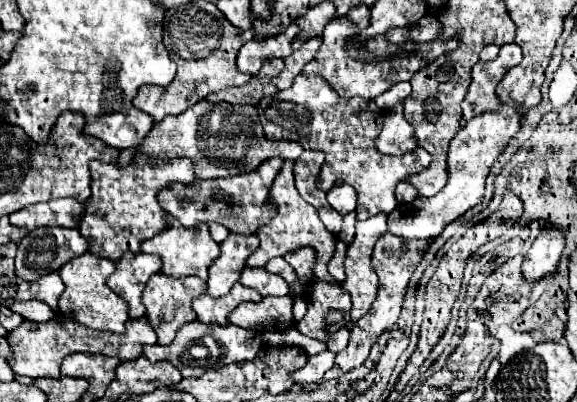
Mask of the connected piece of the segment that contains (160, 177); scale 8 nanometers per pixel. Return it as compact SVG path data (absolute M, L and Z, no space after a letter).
M187 157L169 161L163 167L151 167L149 163L145 165L129 163L125 167L117 167L113 163L91 161L89 171L91 171L93 195L85 203L85 217L81 221L79 231L87 239L91 253L111 261L119 261L127 249L139 253L143 241L151 239L153 235L169 227L167 225L169 215L161 209L157 201L159 191L171 185L169 181L183 183L183 185L195 181L193 163Z

